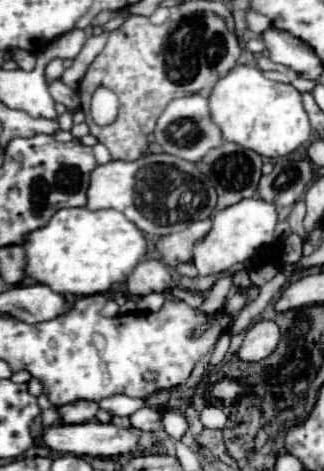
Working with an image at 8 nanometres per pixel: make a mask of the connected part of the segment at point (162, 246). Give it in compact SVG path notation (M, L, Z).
M211 218L193 222L191 226L187 226L185 230L161 236L155 244L157 252L161 254L161 262L165 266L177 266L179 262L191 262L193 258L193 242L201 236L205 236L205 232L211 228Z

